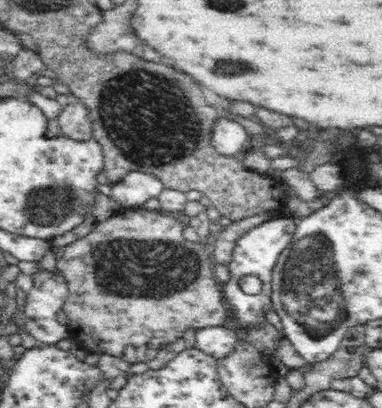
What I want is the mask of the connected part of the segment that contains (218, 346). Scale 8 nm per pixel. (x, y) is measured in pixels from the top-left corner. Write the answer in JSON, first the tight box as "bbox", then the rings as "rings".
{"bbox":[195,327,242,360],"rings":[[[207,327],[196,332],[195,336],[196,347],[216,360],[231,355],[242,338],[240,331],[223,327]]]}

